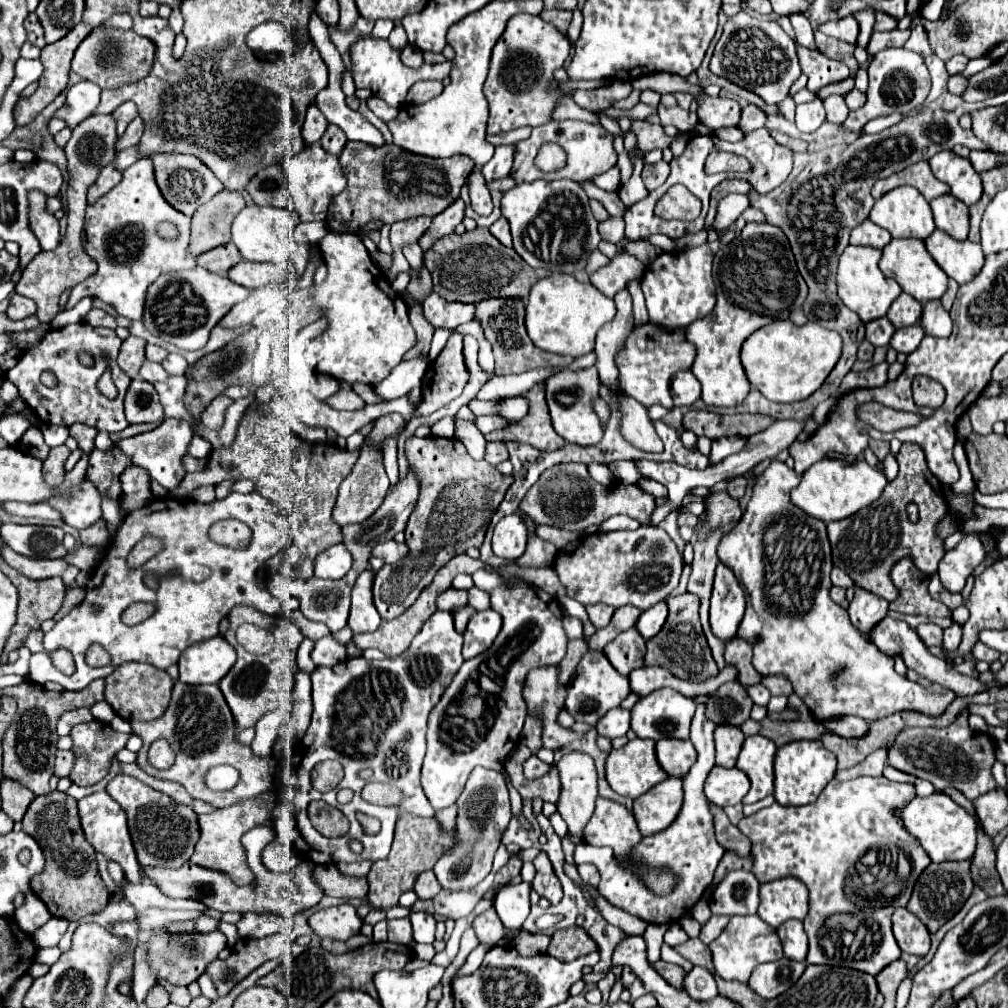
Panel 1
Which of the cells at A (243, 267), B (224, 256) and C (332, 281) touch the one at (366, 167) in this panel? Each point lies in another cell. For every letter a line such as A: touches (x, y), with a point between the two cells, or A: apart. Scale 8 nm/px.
A: apart
B: apart
C: touches (345, 231)

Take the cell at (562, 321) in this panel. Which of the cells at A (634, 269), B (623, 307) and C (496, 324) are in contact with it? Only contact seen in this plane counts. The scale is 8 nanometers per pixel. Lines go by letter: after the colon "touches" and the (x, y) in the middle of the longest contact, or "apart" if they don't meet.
A: touches (599, 290)
B: touches (605, 323)
C: touches (534, 343)

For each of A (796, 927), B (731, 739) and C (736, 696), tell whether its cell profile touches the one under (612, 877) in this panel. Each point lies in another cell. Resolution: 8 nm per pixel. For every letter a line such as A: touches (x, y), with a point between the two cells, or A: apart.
A: apart
B: touches (714, 745)
C: touches (707, 717)

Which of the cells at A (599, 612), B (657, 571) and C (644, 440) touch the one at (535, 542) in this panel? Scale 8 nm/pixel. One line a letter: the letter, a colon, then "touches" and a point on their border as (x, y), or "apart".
A: apart
B: touches (554, 557)
C: apart

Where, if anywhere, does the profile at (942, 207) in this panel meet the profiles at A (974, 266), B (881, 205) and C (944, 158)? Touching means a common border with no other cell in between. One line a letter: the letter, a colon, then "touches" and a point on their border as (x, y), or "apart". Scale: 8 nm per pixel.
A: touches (951, 235)
B: touches (932, 215)
C: touches (959, 199)

